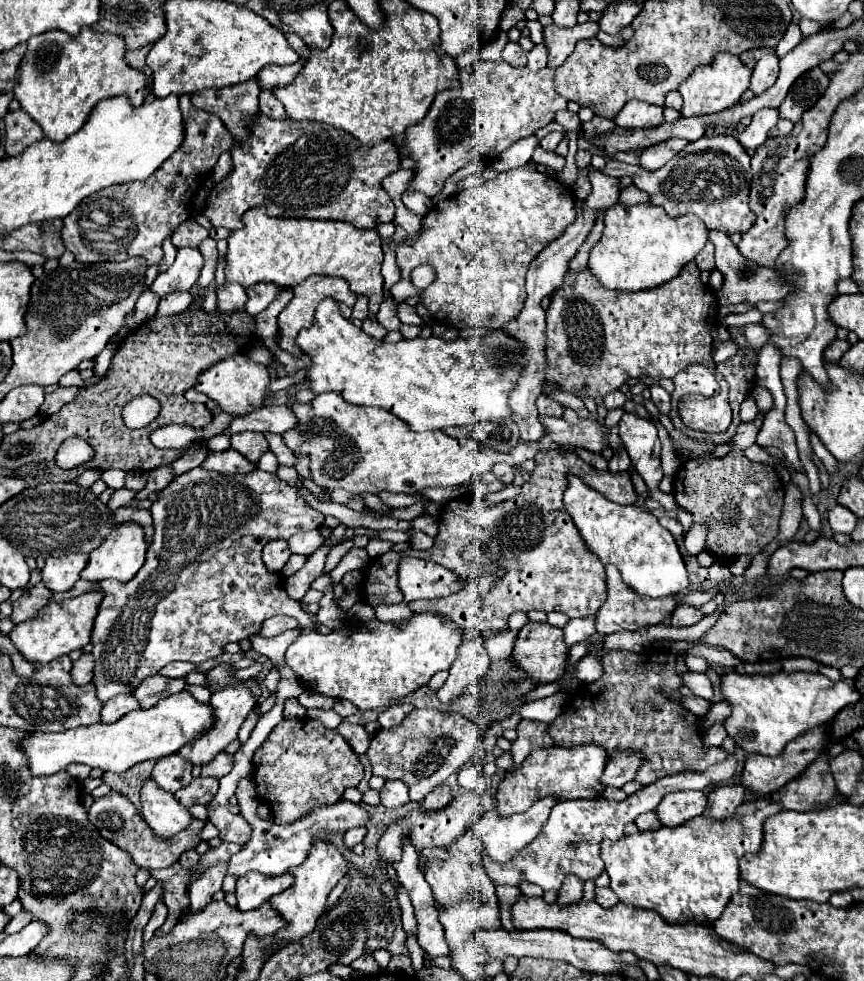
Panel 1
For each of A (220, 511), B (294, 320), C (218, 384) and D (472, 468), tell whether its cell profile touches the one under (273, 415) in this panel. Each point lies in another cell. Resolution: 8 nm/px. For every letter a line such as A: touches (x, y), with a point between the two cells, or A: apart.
A: apart
B: apart
C: touches (248, 413)
D: touches (294, 417)

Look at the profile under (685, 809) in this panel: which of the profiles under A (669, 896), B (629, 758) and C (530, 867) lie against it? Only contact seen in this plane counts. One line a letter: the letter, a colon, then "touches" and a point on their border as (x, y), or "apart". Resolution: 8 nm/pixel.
A: touches (684, 822)
B: apart
C: touches (666, 794)

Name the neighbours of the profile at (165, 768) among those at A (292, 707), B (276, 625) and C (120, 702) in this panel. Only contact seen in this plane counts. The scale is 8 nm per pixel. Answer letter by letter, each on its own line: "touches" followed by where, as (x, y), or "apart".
A: apart
B: apart
C: apart

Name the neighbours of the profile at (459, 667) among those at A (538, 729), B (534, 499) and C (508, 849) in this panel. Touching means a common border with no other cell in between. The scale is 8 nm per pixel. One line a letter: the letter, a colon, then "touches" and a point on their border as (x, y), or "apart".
A: apart
B: touches (475, 633)
C: apart

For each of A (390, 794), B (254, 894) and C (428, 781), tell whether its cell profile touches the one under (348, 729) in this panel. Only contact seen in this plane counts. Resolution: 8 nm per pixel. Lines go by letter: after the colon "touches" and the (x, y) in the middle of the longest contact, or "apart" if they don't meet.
A: apart
B: apart
C: touches (369, 744)

